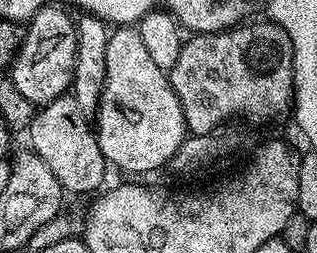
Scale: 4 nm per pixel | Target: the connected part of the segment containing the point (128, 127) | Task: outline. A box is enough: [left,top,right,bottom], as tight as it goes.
[96,27,188,173]

